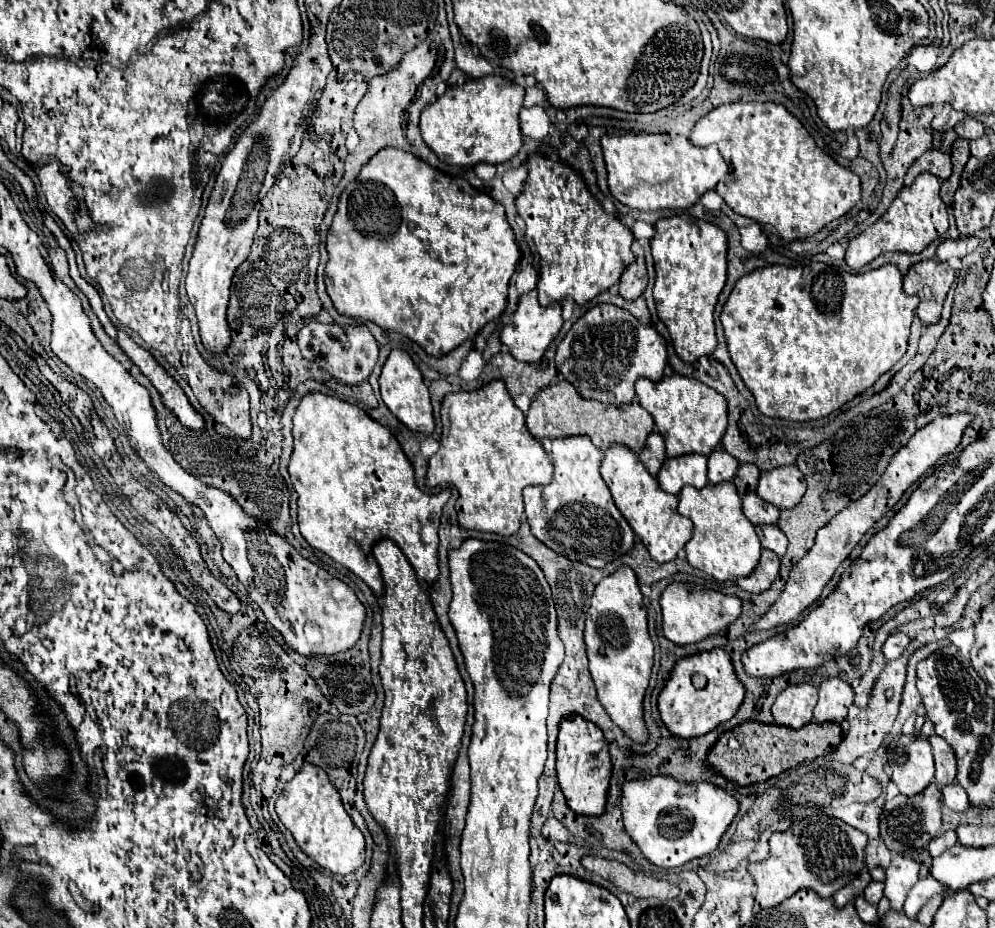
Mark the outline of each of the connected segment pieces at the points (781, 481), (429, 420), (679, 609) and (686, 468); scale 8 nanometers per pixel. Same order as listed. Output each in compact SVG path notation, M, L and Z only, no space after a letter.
M781 466L761 474L757 496L775 504L779 510L789 510L801 502L805 494L805 476L797 466Z
M391 350L389 358L387 358L385 366L383 366L379 384L381 384L381 398L383 398L383 402L393 412L393 416L397 420L401 420L409 430L413 430L417 434L425 434L425 436L429 436L435 430L429 388L425 386L419 368L413 364L413 360L411 360L411 356L407 352Z
M675 582L669 584L661 596L663 610L663 634L673 644L697 644L713 634L725 632L741 616L741 600L737 596L725 596L713 590L701 590L695 584Z
M685 454L677 458L667 458L657 474L657 482L661 484L663 492L679 494L683 486L703 488L707 484L705 476L705 456L699 454Z

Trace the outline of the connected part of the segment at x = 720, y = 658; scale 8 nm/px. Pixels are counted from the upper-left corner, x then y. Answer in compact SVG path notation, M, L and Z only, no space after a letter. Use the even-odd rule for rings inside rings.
M713 648L711 652L699 652L675 664L671 678L667 680L665 688L659 694L659 712L661 712L661 720L671 730L673 736L693 738L711 732L721 722L727 722L731 716L735 716L743 698L745 698L745 688L735 676L731 656L723 648ZM695 672L705 674L709 680L709 684L701 690L697 690L691 684L691 676Z

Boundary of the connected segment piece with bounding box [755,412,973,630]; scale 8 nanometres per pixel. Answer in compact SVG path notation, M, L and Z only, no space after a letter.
M955 412L955 414L949 414L949 416L939 416L935 418L933 422L929 422L927 426L919 428L911 440L899 448L899 452L891 458L889 466L887 466L887 472L877 480L877 484L863 496L859 498L857 502L849 504L845 510L841 510L827 526L823 526L819 532L817 532L817 538L815 538L815 544L813 548L809 550L809 554L805 558L801 558L791 574L789 574L789 580L787 580L787 586L781 594L781 598L771 606L771 610L755 624L755 630L769 630L769 628L775 628L779 624L789 624L791 620L795 620L805 608L809 608L815 600L819 600L825 584L833 578L835 570L839 568L839 564L851 554L851 550L859 544L859 540L863 538L863 534L867 530L873 528L873 524L883 518L897 502L899 498L903 496L903 492L917 480L921 478L929 468L935 466L935 462L941 458L941 456L947 456L951 454L959 442L961 442L961 436L965 432L965 428L971 424L973 420L973 414L967 414L967 412Z

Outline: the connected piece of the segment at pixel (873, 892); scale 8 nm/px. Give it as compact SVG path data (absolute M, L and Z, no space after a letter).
M871 882L867 888L865 888L865 900L871 902L871 904L877 904L881 898L883 898L883 882Z

